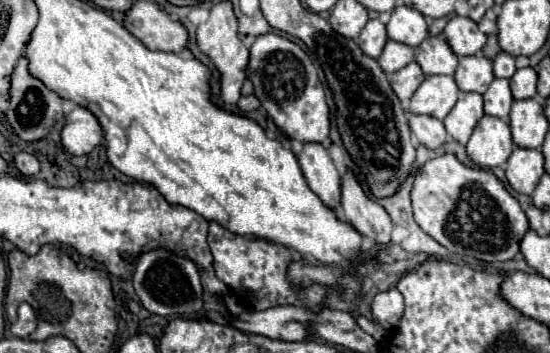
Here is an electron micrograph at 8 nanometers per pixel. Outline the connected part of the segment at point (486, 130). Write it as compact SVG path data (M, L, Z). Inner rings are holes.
M485 115L473 129L473 135L465 145L465 149L467 149L467 157L477 167L481 169L501 167L513 151L509 125L497 117Z

